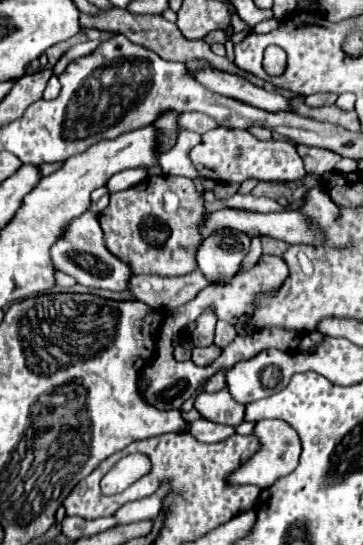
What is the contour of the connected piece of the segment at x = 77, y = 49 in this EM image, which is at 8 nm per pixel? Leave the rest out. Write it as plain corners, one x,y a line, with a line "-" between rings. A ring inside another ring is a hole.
82,42
82,44
72,46
72,48
56,62
56,66
54,66
54,70
52,70
54,76
60,76
60,74
64,72
64,68
66,68
72,60
76,60
76,58
80,58
80,56
84,56
84,54
90,54
96,46
98,46
96,42

